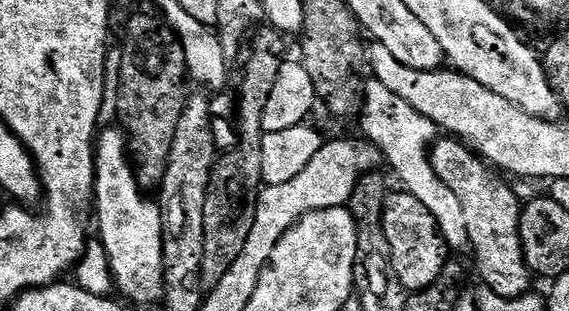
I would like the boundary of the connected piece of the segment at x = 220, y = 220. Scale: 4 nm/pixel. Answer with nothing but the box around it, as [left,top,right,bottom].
[198,29,284,293]

